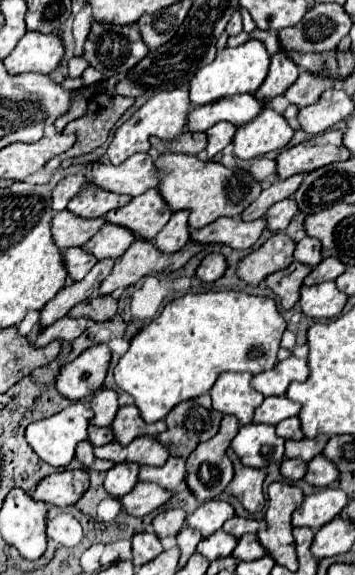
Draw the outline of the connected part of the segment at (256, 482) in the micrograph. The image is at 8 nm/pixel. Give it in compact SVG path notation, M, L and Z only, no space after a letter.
M231 448L227 450L227 454L229 454L229 458L231 458L233 466L235 466L235 478L229 484L233 496L251 514L259 512L265 506L265 496L263 496L263 480L267 476L265 470L243 466L239 456L235 456L235 452Z

